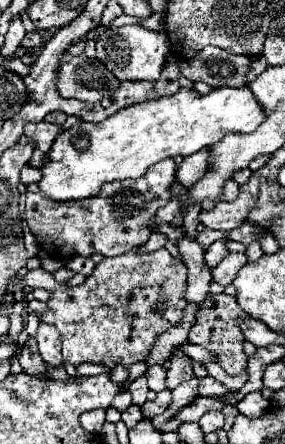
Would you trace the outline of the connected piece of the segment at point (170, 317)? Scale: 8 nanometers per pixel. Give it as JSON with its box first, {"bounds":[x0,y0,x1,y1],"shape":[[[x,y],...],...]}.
{"bounds":[26,247,186,369],"shape":[[[138,247],[130,249],[120,257],[104,259],[94,273],[86,279],[86,283],[78,287],[66,287],[58,283],[48,271],[34,269],[26,275],[30,287],[40,287],[52,291],[52,297],[43,311],[38,311],[43,323],[50,322],[60,333],[62,339],[62,355],[64,361],[72,365],[80,363],[102,363],[108,369],[122,365],[130,369],[138,361],[146,361],[150,353],[150,345],[154,343],[156,335],[174,327],[182,319],[182,311],[186,307],[184,291],[186,291],[186,267],[178,257],[172,257],[164,247],[152,253],[138,253]]]}

